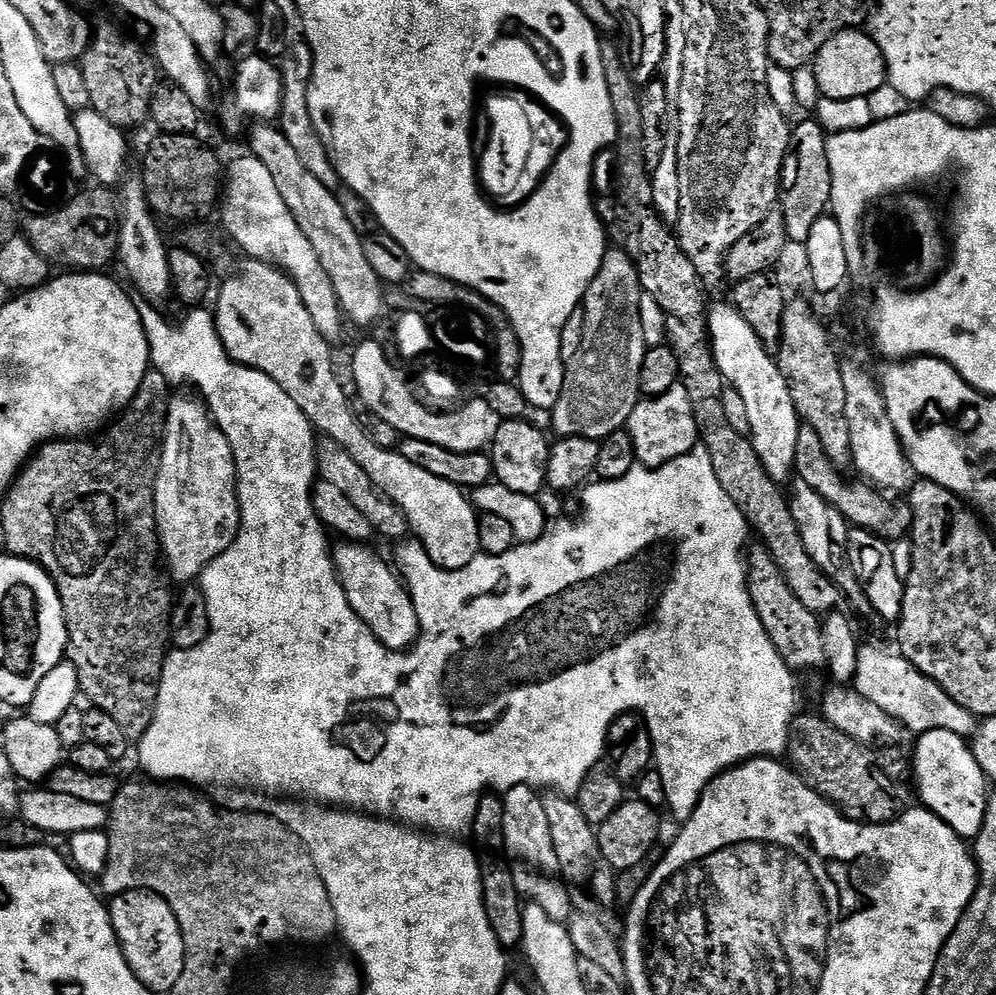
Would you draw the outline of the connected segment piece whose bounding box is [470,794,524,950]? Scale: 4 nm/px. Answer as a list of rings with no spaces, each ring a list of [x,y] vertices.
[[[485,794],[480,797],[478,810],[474,814],[474,822],[470,833],[476,849],[476,859],[480,861],[480,881],[484,891],[484,905],[488,911],[490,924],[496,931],[500,947],[505,950],[521,947],[522,918],[524,909],[522,897],[516,888],[510,857],[504,850],[506,834],[504,833],[504,801],[499,795]]]

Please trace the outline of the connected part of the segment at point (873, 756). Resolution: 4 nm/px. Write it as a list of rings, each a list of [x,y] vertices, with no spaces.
[[[820,714],[797,715],[788,731],[787,755],[792,756],[795,771],[841,813],[869,824],[888,824],[913,807],[914,781],[910,760],[900,751],[896,746],[881,750],[870,744],[860,744],[842,734],[842,730],[829,724]]]

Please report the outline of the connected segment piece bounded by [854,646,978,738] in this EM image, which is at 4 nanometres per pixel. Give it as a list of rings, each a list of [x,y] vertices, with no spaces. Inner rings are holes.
[[[861,647],[854,690],[862,698],[870,698],[870,702],[886,710],[886,714],[903,724],[909,733],[950,730],[950,734],[968,738],[978,727],[977,717],[972,716],[970,710],[958,706],[958,702],[954,702],[938,682],[926,678],[926,674],[919,672],[905,656],[887,656],[880,648]]]

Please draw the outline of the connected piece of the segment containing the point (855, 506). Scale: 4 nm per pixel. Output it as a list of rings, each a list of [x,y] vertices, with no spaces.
[[[801,423],[799,428],[798,445],[795,447],[795,464],[794,470],[797,477],[814,490],[818,490],[853,527],[866,529],[889,542],[901,540],[909,535],[912,527],[912,510],[907,503],[900,502],[897,505],[884,498],[885,495],[879,489],[865,481],[844,480],[838,472],[840,470],[825,454],[825,448],[818,434],[806,423]]]

